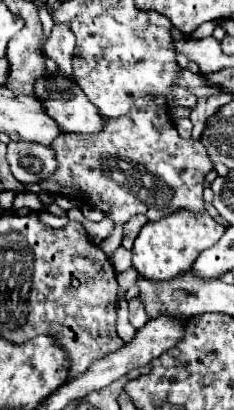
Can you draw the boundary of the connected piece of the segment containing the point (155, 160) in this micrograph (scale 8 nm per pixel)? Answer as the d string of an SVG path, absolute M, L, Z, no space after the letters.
M146 95L144 99L138 99L136 105L130 109L128 115L106 119L106 129L98 133L98 137L80 135L80 133L66 133L66 137L58 137L54 141L52 149L58 157L58 173L54 177L48 177L46 181L40 181L40 187L52 195L64 195L68 199L86 197L94 207L98 207L106 217L110 217L116 223L114 233L100 243L100 249L110 257L122 244L123 225L136 213L142 213L150 217L150 221L160 221L180 209L186 209L194 215L206 213L204 205L204 181L206 175L214 169L206 147L200 141L182 139L170 121L170 113L166 107L166 99L158 95Z

